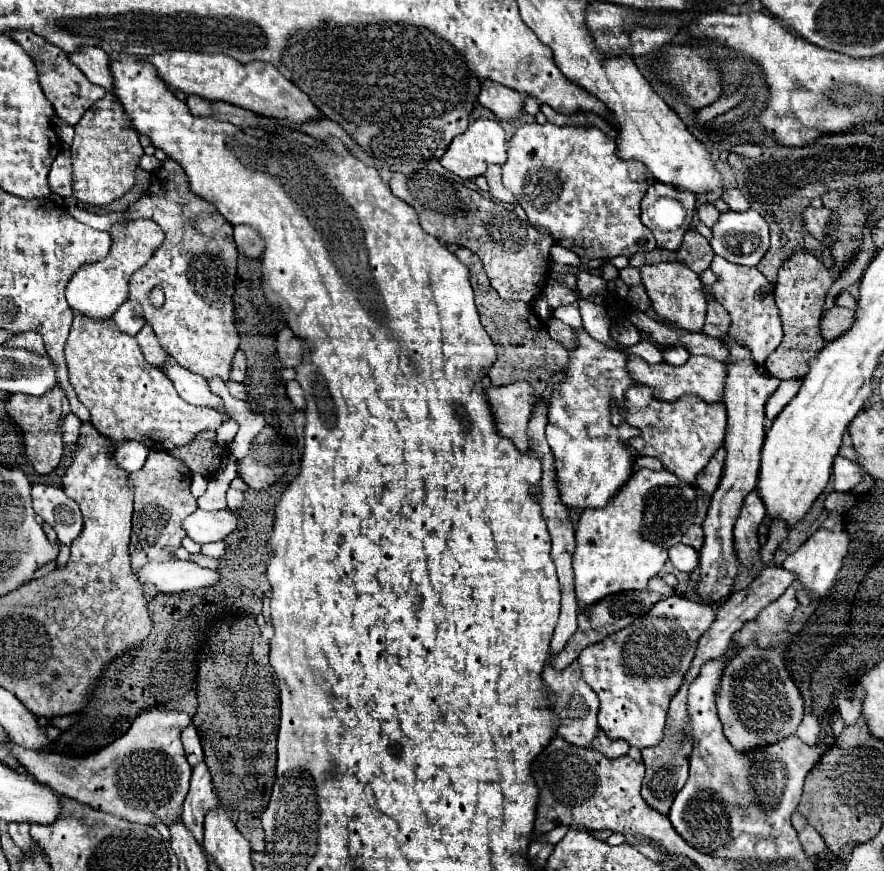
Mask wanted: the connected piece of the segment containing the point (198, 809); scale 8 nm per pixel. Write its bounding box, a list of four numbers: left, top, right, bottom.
[181,762,217,844]

